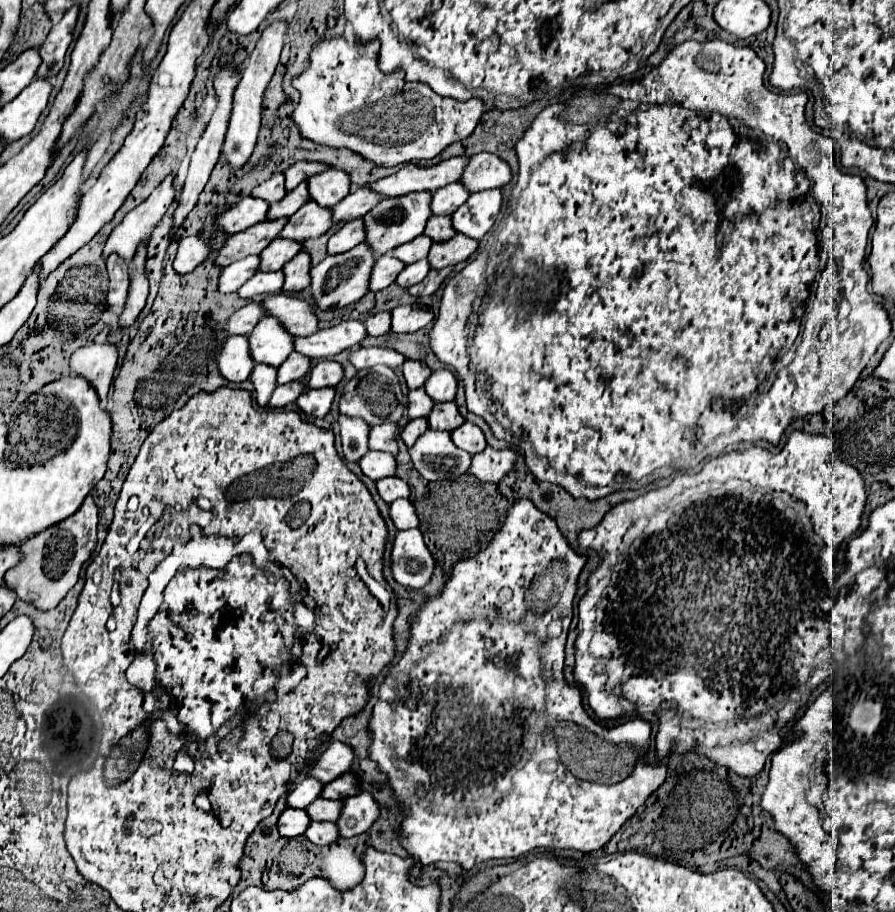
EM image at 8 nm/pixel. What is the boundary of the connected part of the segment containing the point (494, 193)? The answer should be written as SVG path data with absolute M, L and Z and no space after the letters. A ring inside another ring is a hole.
M483 190L479 194L471 194L469 200L453 214L453 228L459 234L469 238L483 238L501 210L503 190Z

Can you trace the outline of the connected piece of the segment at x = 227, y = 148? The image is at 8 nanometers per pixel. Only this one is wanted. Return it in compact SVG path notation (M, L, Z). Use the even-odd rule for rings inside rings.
M283 20L273 22L263 32L263 36L259 38L253 54L249 56L249 60L245 62L245 68L241 72L239 86L235 88L229 130L227 130L225 144L223 144L223 158L227 160L231 170L243 168L245 162L251 158L253 150L255 150L255 144L257 144L257 138L259 138L259 128L261 128L261 100L263 100L263 92L265 92L273 72L275 72L275 66L279 64L279 54L281 54L281 48L283 48L285 30L287 30L287 22L283 22Z

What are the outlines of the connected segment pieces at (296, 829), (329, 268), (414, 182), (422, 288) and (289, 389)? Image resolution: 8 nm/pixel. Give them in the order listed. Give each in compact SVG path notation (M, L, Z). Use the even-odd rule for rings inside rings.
M287 808L279 818L279 834L287 838L299 836L299 834L305 834L309 824L311 824L311 818L307 818L305 810Z
M363 242L343 254L327 256L321 264L311 268L311 288L313 288L313 298L319 308L343 308L367 294L367 282L371 278L371 266L375 264L375 254L363 246Z
M453 156L447 160L441 160L439 164L433 166L417 166L417 164L405 164L399 172L393 176L387 176L383 180L373 182L373 190L393 198L393 196L403 196L409 192L419 192L419 190L439 190L451 182L459 180L459 174L467 168L469 156Z
M449 266L449 268L443 268L443 270L431 270L423 282L419 282L419 284L415 284L415 286L409 288L409 294L411 294L411 296L417 296L417 298L419 298L419 296L431 296L431 294L443 284L443 280L445 280L451 272L453 272L451 266Z
M299 380L297 382L291 382L291 384L283 384L283 386L277 386L271 400L269 400L269 406L275 406L275 408L283 408L291 402L295 402L299 398L299 394L303 394L307 390L307 384L301 384Z

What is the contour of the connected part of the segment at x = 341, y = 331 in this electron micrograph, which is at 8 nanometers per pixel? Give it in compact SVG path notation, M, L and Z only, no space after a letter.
M347 320L333 328L323 328L311 336L295 338L295 350L309 358L331 358L347 348L359 346L367 338L367 330L359 320Z

